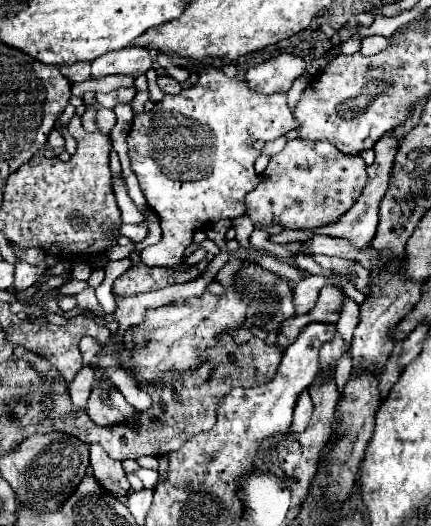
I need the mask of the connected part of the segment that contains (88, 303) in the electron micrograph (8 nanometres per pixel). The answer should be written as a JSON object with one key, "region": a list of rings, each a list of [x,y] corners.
{"region":[[[86,287],[84,291],[80,291],[80,293],[74,295],[74,297],[76,297],[80,309],[92,309],[98,317],[104,317],[104,315],[106,315],[106,313],[100,309],[100,303],[98,303],[98,299],[96,299],[92,287]]]}

